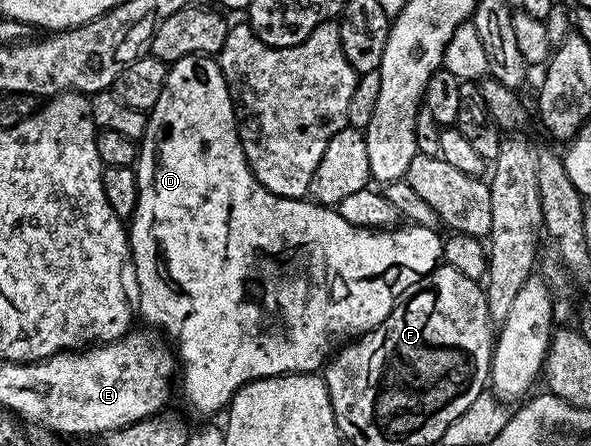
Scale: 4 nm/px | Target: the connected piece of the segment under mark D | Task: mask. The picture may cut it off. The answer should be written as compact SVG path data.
M186 56L168 67L165 90L161 90L161 98L157 98L157 106L151 109L148 115L147 134L138 145L137 159L133 167L139 187L139 197L135 212L129 217L131 242L129 264L133 269L134 283L135 280L139 283L137 312L151 323L148 325L162 330L173 341L173 348L181 365L183 396L187 399L188 406L203 416L209 415L210 412L222 413L230 405L235 391L238 388L244 388L254 380L264 380L266 376L318 373L336 349L364 336L366 332L372 332L395 307L400 297L412 286L418 285L434 268L438 268L444 259L445 240L443 236L438 236L440 233L434 228L412 223L403 226L407 228L395 226L390 230L363 228L361 225L351 225L336 212L334 207L308 202L306 199L290 200L284 196L266 192L261 185L256 184L255 175L251 173L251 167L247 164L239 141L237 105L215 56Z

